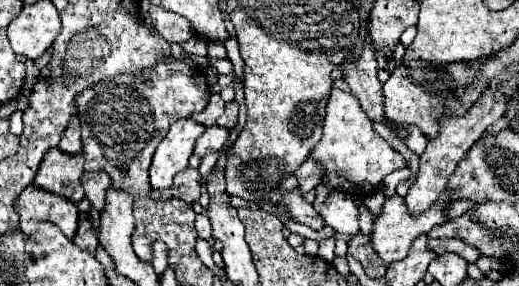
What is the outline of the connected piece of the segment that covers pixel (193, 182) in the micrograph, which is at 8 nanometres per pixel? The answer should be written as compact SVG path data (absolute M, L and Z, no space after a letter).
M186 168L182 170L176 178L174 178L174 186L170 190L152 190L152 198L154 200L166 200L166 198L180 198L186 204L198 202L200 200L200 184L202 184L202 176L196 168Z

